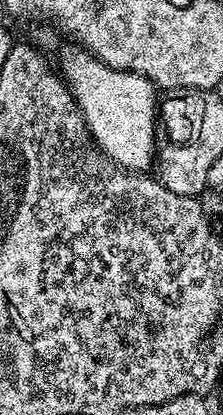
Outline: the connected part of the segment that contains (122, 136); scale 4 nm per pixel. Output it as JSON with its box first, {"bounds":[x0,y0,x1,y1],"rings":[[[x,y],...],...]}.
{"bounds":[57,42,157,174],"rings":[[[71,42],[68,43],[68,48],[63,48],[59,52],[59,64],[57,60],[57,71],[60,76],[63,77],[63,81],[67,84],[67,89],[73,94],[73,98],[77,102],[77,106],[81,110],[81,114],[85,118],[87,123],[87,129],[91,132],[91,136],[95,139],[95,145],[97,145],[105,155],[107,155],[114,164],[120,164],[123,168],[128,168],[131,172],[137,172],[140,174],[146,173],[147,168],[156,163],[157,160],[157,96],[155,100],[155,95],[157,95],[157,89],[155,83],[149,78],[145,78],[141,74],[136,72],[122,72],[116,68],[110,68],[105,62],[101,62],[97,59],[93,53],[87,51],[86,48],[79,47],[78,44]]]}

